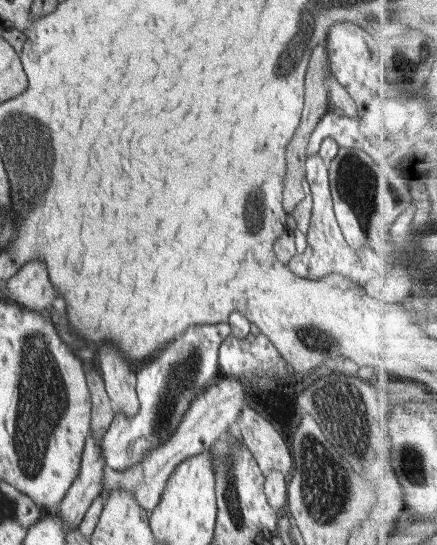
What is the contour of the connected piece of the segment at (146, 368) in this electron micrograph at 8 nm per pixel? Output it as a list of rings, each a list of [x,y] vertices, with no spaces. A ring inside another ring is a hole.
[[[228,323],[196,324],[185,334],[167,343],[165,349],[151,361],[143,363],[136,371],[136,393],[140,404],[136,415],[115,414],[108,430],[102,437],[103,461],[116,470],[125,470],[143,460],[145,452],[167,442],[173,430],[187,413],[190,402],[207,386],[220,377],[219,348],[232,335]]]

